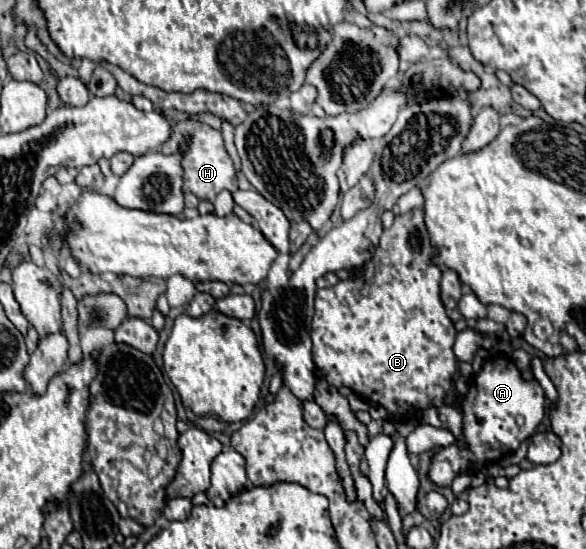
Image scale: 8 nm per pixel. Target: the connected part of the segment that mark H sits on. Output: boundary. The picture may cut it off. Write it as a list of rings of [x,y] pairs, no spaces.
[[[182,120],[174,124],[174,130],[168,138],[168,142],[164,142],[162,152],[164,154],[174,154],[178,152],[178,146],[182,142],[184,134],[192,134],[192,146],[186,152],[186,156],[182,158],[182,168],[184,168],[184,192],[194,194],[198,200],[208,200],[214,202],[216,196],[222,190],[230,190],[236,192],[238,190],[238,182],[236,182],[236,170],[234,170],[234,162],[230,158],[230,154],[224,148],[224,140],[222,140],[222,132],[214,130],[202,122],[194,122],[194,120]]]

